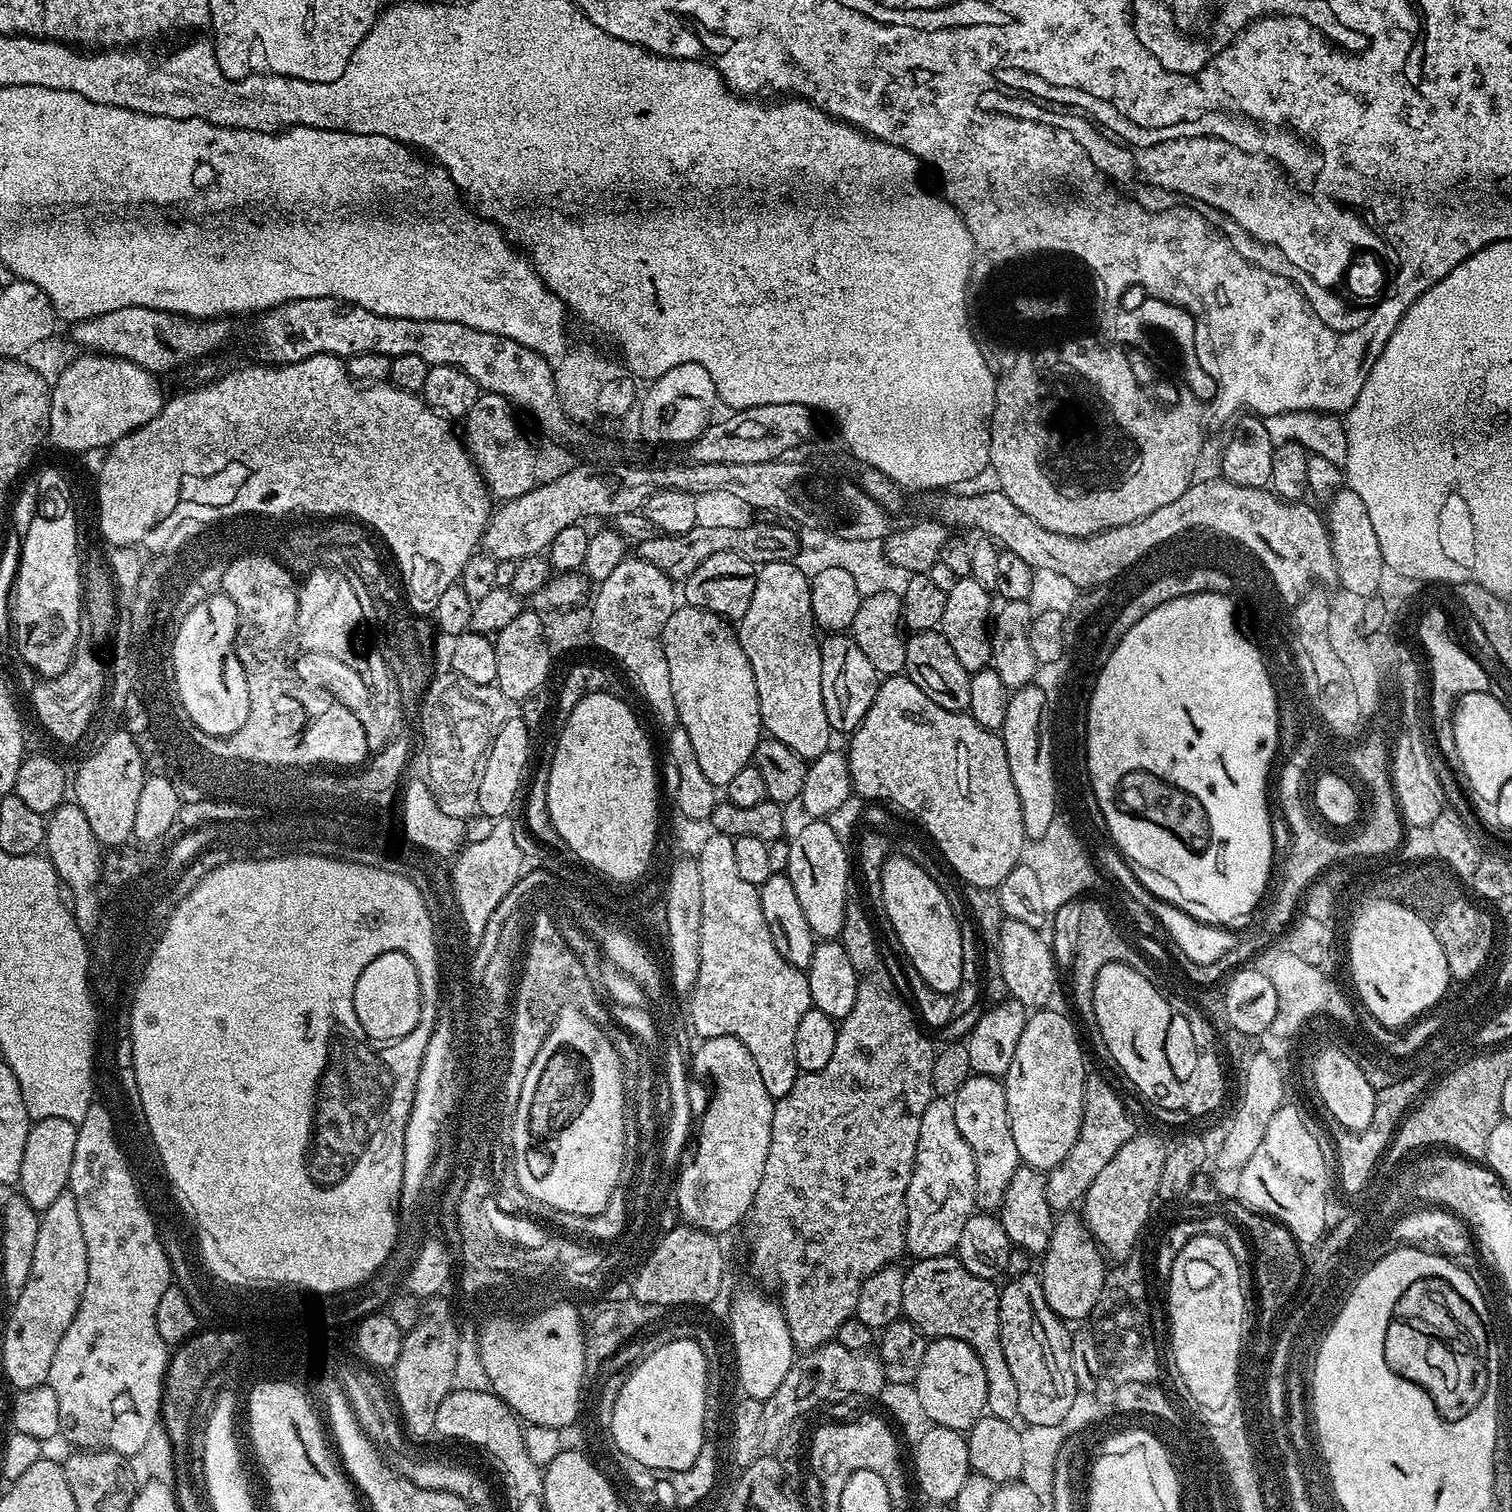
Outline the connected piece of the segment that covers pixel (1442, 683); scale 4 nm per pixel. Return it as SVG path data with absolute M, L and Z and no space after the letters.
M1432 608L1420 616L1420 625L1416 632L1420 635L1420 644L1428 655L1428 664L1432 667L1432 724L1436 727L1436 744L1440 752L1450 762L1456 760L1456 743L1452 729L1454 705L1468 692L1489 691L1488 668L1480 665L1458 641L1452 637L1452 628L1448 625L1448 616L1440 608Z

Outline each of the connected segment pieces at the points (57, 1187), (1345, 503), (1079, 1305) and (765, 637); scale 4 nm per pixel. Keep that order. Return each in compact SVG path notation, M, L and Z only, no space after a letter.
M42 1118L29 1127L26 1151L22 1154L18 1191L31 1208L48 1208L58 1198L58 1194L67 1189L70 1166L74 1163L74 1150L78 1146L76 1129L77 1125L66 1118Z
M1344 486L1327 501L1326 523L1328 537L1332 539L1332 553L1336 563L1336 580L1352 596L1373 596L1380 590L1382 578L1382 552L1378 546L1378 534L1374 534L1374 522L1366 510L1366 502L1358 498L1352 489Z
M1064 1214L1052 1225L1052 1237L1048 1248L1042 1253L1044 1272L1039 1273L1040 1281L1046 1294L1046 1302L1050 1302L1050 1310L1058 1314L1065 1322L1084 1320L1093 1315L1096 1303L1104 1289L1106 1275L1105 1257L1096 1243L1087 1224L1076 1214Z
M779 560L759 565L756 574L754 596L746 614L738 621L740 645L754 670L754 686L758 686L760 722L763 731L771 739L782 742L794 750L806 762L811 762L827 752L833 743L834 733L826 718L826 706L822 702L821 641L816 640L818 629L810 606L810 576L799 563Z

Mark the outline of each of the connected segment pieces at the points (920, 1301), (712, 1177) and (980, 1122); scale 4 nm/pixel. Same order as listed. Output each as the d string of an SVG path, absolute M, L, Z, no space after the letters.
M952 1254L916 1260L913 1265L912 1269L909 1267L905 1271L902 1282L903 1319L909 1320L925 1338L945 1336L970 1345L986 1370L987 1415L1015 1421L1018 1417L1018 1386L1014 1386L1014 1374L1010 1374L1010 1366L1006 1366L1006 1354L1002 1354L1000 1345L1000 1294L997 1285L986 1278L978 1278L978 1274L970 1274L970 1270L966 1270L966 1266L962 1266L962 1262Z
M710 1036L699 1043L696 1053L690 1056L690 1072L712 1087L712 1097L695 1133L700 1138L700 1156L684 1172L684 1180L675 1177L674 1193L679 1215L683 1219L685 1216L691 1227L721 1234L730 1231L743 1216L745 1219L756 1203L776 1106L772 1096L766 1094L754 1057L738 1038Z
M973 1074L966 1078L966 1082L962 1082L962 1086L958 1086L958 1090L950 1099L954 1106L954 1118L958 1122L958 1131L962 1133L962 1138L966 1138L974 1154L976 1208L999 1209L1014 1170L1022 1164L1018 1146L1014 1146L1014 1134L1010 1130L1004 1081L994 1076Z

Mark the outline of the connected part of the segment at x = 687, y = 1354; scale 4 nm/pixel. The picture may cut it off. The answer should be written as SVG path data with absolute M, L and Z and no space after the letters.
M671 1344L661 1349L629 1380L623 1395L619 1395L614 1402L611 1443L616 1444L622 1455L629 1456L633 1465L641 1464L655 1471L657 1468L660 1474L692 1467L703 1446L703 1411L706 1410L703 1388L703 1357L695 1345Z

